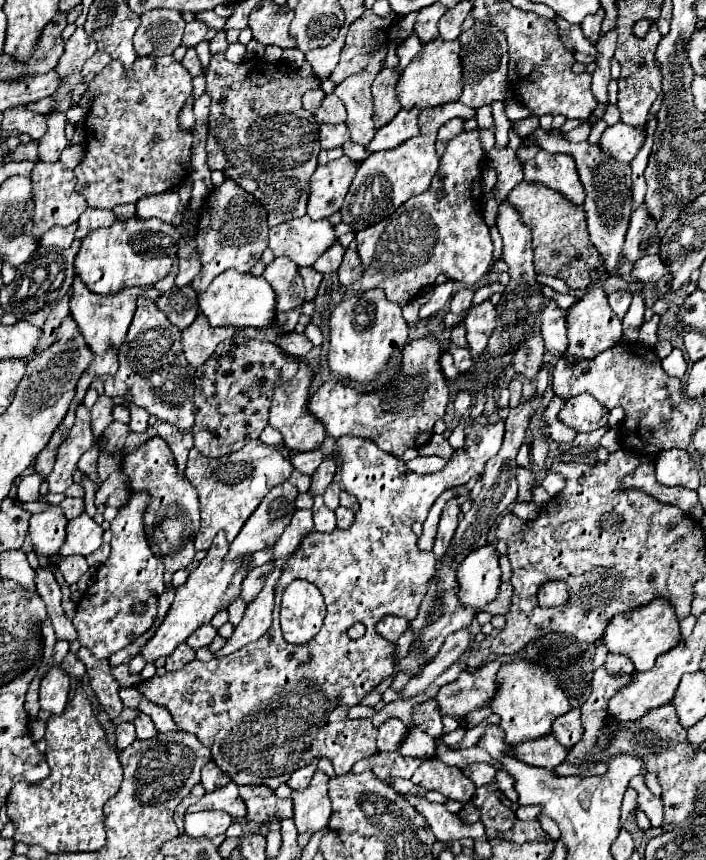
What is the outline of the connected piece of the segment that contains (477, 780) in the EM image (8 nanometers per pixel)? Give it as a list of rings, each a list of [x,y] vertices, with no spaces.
[[[474,763],[474,765],[466,767],[462,773],[464,773],[476,787],[482,787],[482,785],[488,785],[488,783],[494,779],[496,769],[492,769],[492,765],[488,765],[488,763]]]

